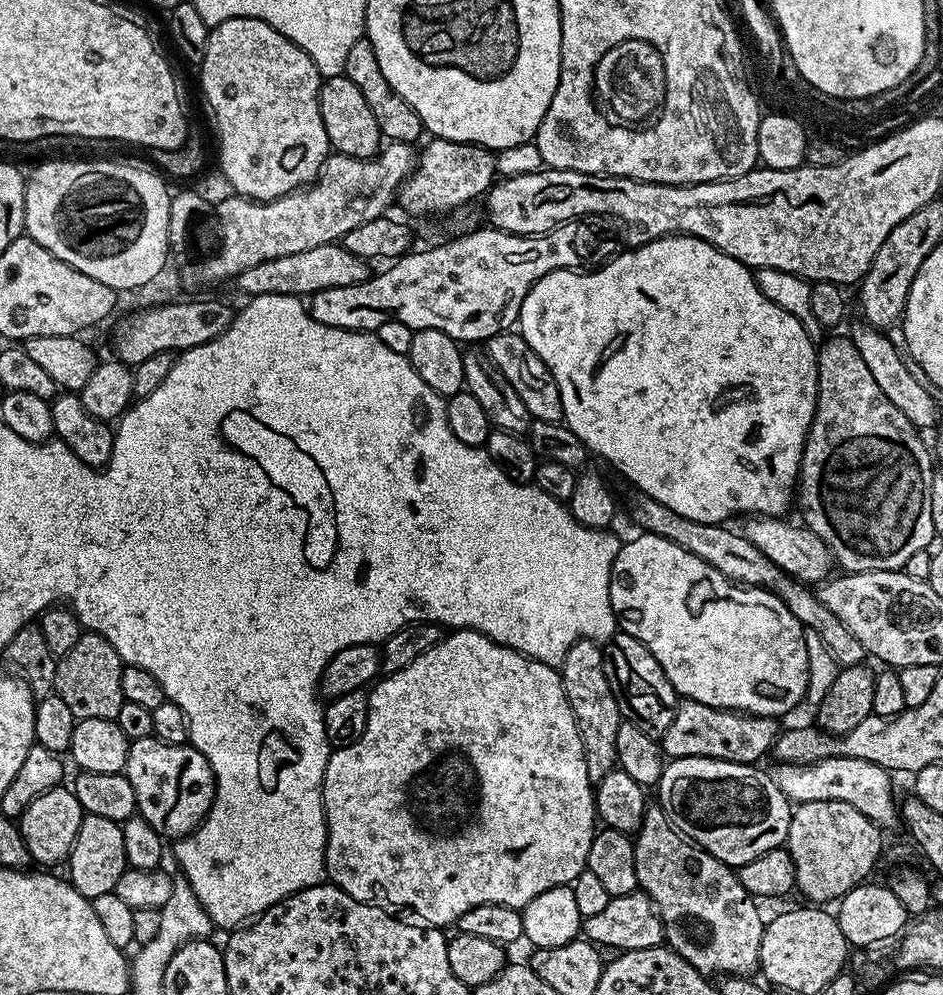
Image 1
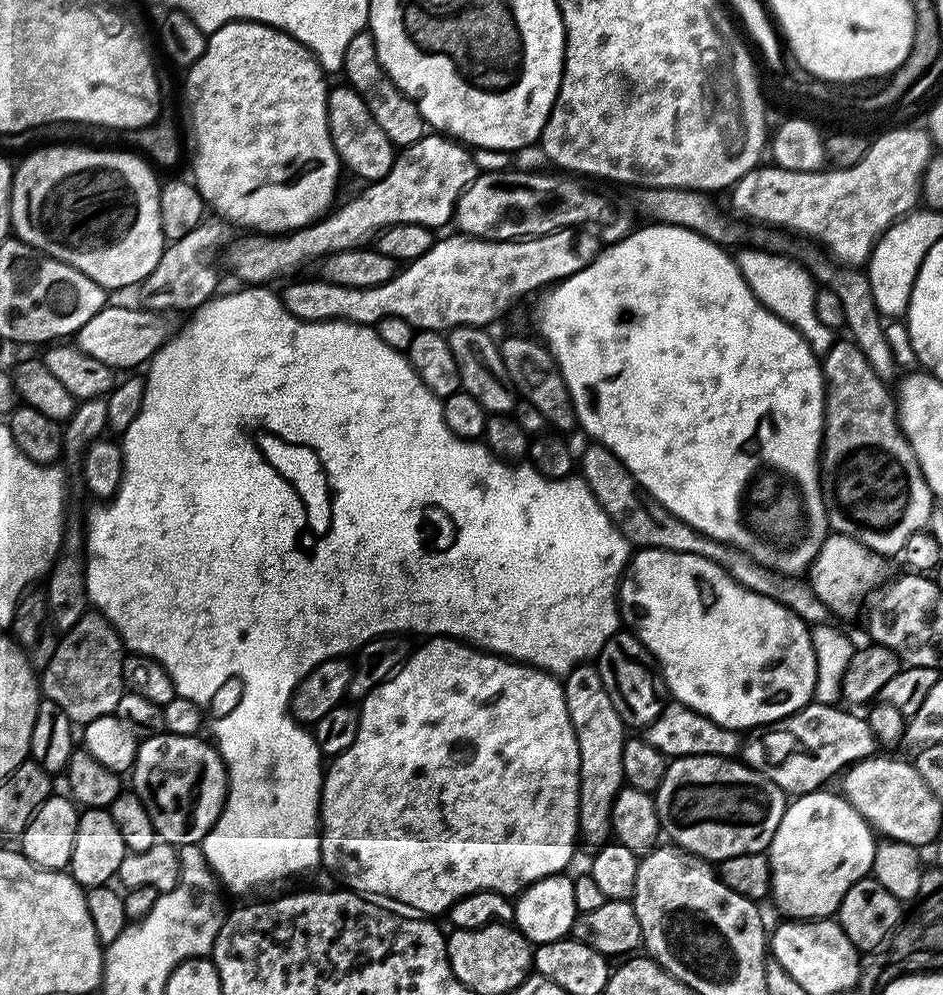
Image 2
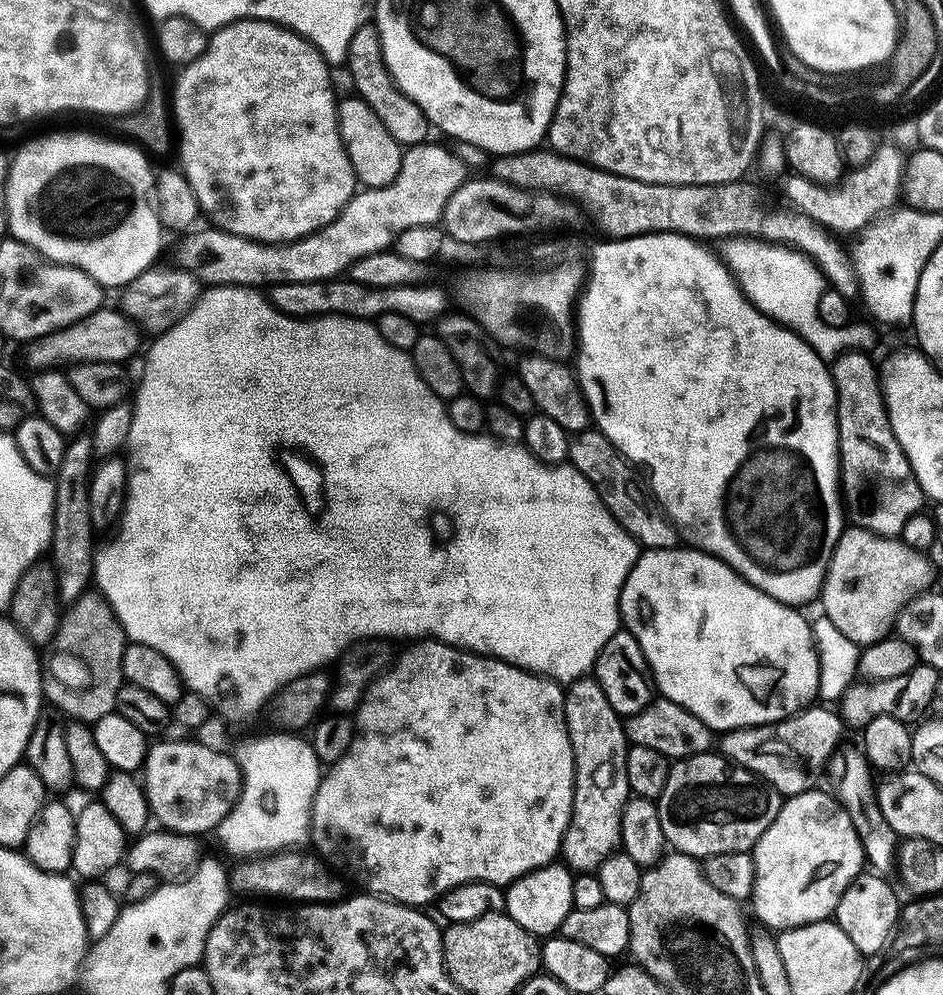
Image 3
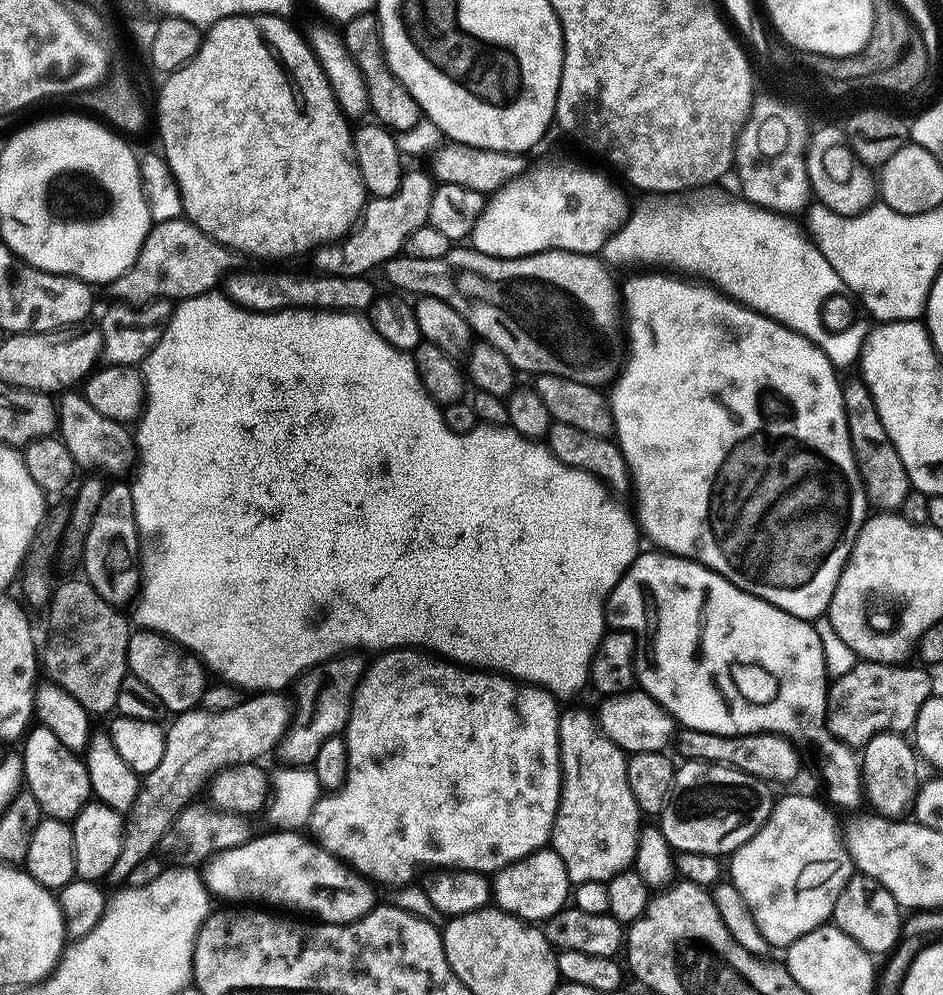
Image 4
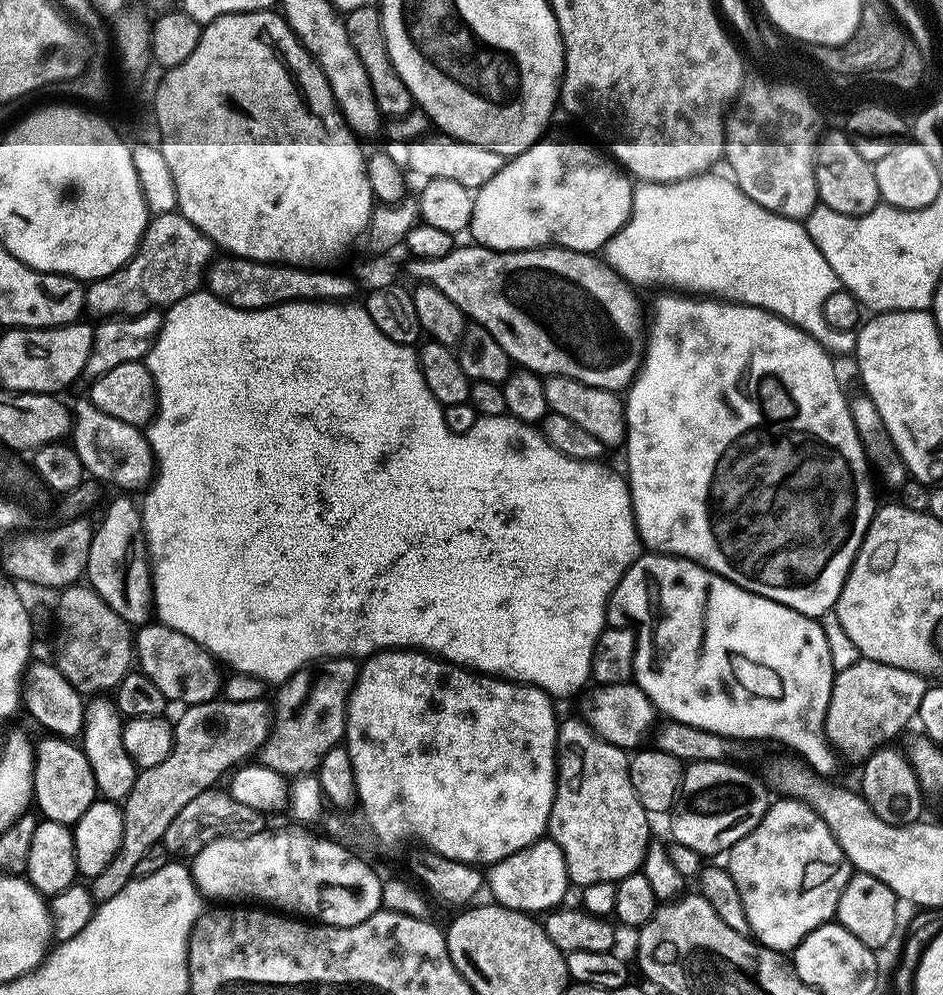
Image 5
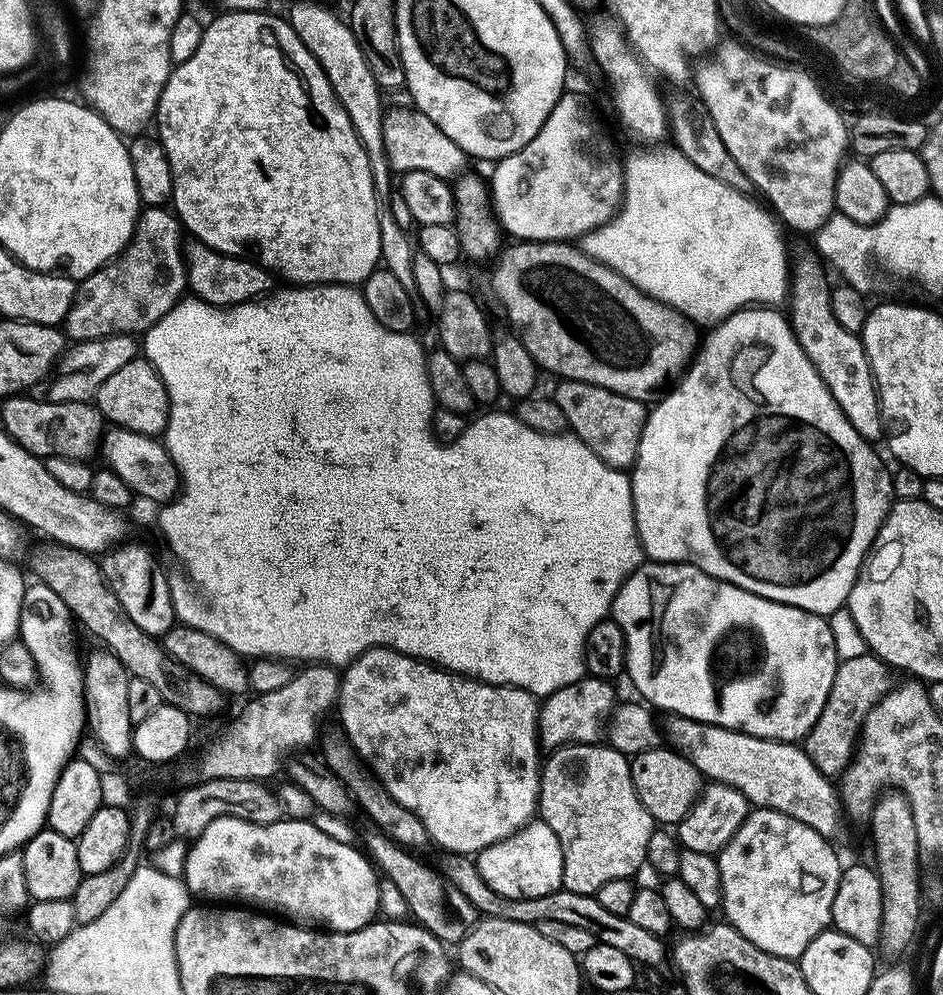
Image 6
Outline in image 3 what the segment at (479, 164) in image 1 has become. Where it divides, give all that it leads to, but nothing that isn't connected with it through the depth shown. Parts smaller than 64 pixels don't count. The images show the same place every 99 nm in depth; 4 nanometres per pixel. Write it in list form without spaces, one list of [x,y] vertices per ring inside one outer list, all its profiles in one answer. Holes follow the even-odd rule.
[[[425,142],[422,144],[414,144],[403,149],[403,156],[401,158],[401,169],[398,170],[397,176],[385,188],[365,187],[363,190],[357,191],[356,195],[349,200],[346,207],[340,212],[338,218],[334,218],[334,222],[330,222],[325,228],[319,228],[317,232],[312,232],[309,236],[303,236],[300,240],[289,240],[286,244],[262,244],[259,240],[247,240],[238,234],[230,234],[222,231],[221,228],[215,226],[208,226],[205,232],[196,232],[197,230],[189,231],[187,234],[181,235],[180,240],[180,264],[179,267],[183,271],[195,274],[201,285],[204,286],[219,286],[222,284],[235,284],[241,288],[255,288],[257,290],[267,289],[274,284],[281,284],[282,282],[323,282],[325,280],[335,280],[343,277],[345,273],[351,269],[352,264],[358,262],[374,254],[375,252],[383,252],[391,249],[396,243],[398,234],[402,234],[402,230],[410,230],[410,226],[426,226],[427,224],[436,224],[437,221],[443,217],[444,207],[450,198],[450,194],[454,194],[454,190],[458,190],[458,186],[462,186],[466,179],[466,167],[464,162],[441,143]]]

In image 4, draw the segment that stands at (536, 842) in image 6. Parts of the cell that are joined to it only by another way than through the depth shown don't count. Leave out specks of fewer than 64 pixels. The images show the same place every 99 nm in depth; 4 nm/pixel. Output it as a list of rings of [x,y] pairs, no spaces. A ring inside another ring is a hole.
[[[551,850],[534,852],[501,868],[494,876],[494,900],[505,912],[529,922],[543,922],[559,912],[570,900],[570,881],[562,858]]]

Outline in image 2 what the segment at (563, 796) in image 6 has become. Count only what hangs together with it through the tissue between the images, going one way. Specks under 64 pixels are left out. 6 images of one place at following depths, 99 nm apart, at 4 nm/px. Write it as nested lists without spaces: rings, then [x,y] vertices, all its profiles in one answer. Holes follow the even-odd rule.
[[[585,662],[572,669],[562,680],[566,710],[574,726],[580,755],[580,797],[578,798],[579,839],[591,846],[609,843],[612,836],[614,798],[625,787],[622,750],[626,739],[624,719],[614,710],[606,686],[602,686],[595,663]]]

